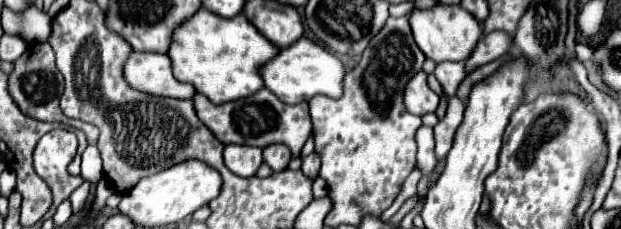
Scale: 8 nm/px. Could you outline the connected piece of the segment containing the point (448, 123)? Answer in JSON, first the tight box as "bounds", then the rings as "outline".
{"bounds":[434,96,466,158],"outline":[[[456,96],[450,98],[448,102],[448,110],[446,110],[446,116],[438,122],[438,126],[434,128],[434,138],[436,138],[436,158],[444,158],[450,150],[450,140],[454,138],[456,134],[456,128],[460,126],[462,122],[462,116],[464,116],[464,110],[466,110],[466,102],[458,100]]]}

